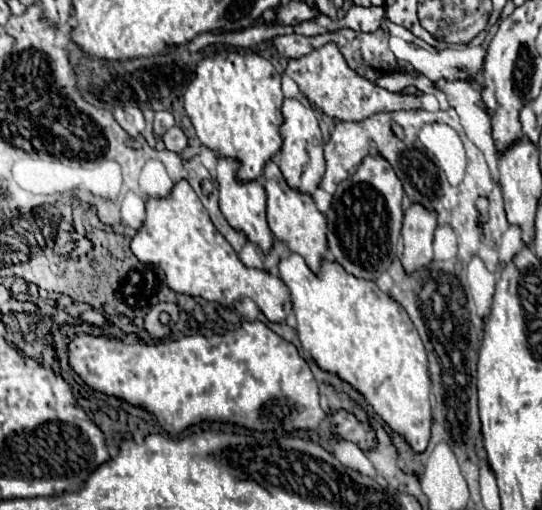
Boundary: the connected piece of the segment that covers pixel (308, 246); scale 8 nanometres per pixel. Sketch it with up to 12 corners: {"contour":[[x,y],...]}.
{"contour":[[265,165],[267,221],[275,239],[319,273],[327,221],[309,195]]}

